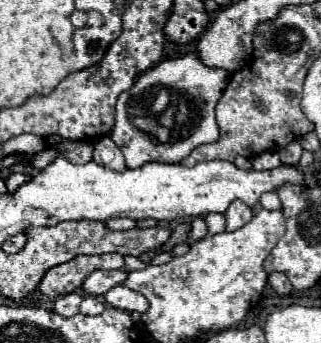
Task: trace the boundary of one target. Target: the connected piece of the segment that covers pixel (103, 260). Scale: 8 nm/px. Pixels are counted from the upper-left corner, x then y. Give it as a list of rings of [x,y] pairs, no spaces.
[[[103,253],[103,255],[77,255],[71,261],[55,265],[47,269],[43,279],[39,281],[39,291],[47,297],[59,297],[63,293],[73,293],[83,285],[83,281],[95,269],[121,269],[123,257],[119,253]]]

